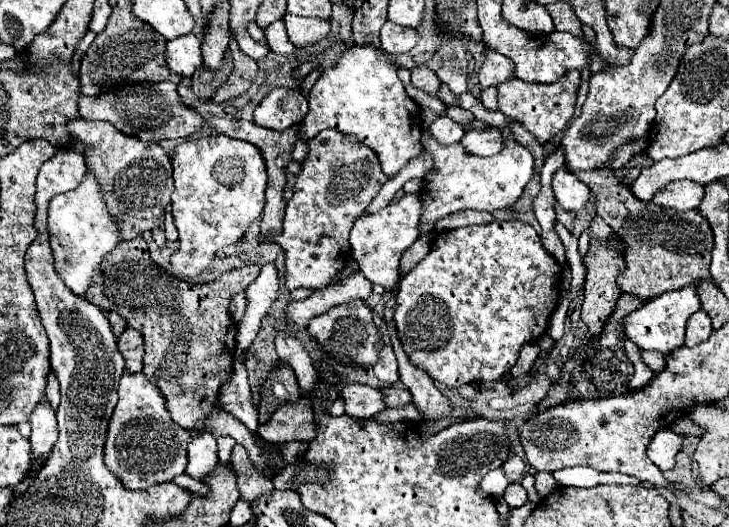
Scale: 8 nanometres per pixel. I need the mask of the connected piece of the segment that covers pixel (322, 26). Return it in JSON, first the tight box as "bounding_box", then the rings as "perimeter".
{"bounding_box":[282,13,330,47],"perimeter":[[[286,13],[282,17],[284,25],[286,25],[286,33],[288,39],[296,45],[296,47],[306,47],[312,45],[316,41],[320,41],[322,37],[326,37],[330,33],[330,23],[324,19],[312,19],[312,17],[294,17],[290,13]]]}

